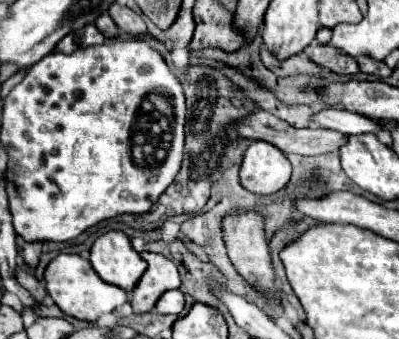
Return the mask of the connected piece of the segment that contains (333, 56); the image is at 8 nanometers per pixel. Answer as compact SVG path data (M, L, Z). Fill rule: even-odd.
M316 39L304 49L304 55L308 55L320 67L330 69L340 75L354 75L358 71L358 63L354 57L344 55L342 51L334 49L332 45L322 45Z

